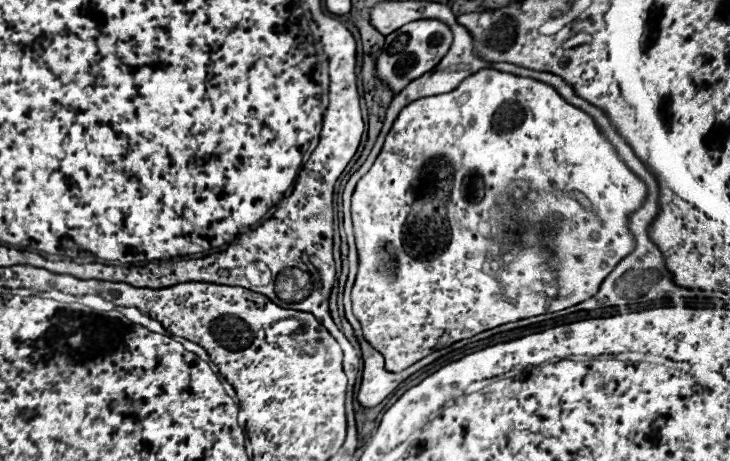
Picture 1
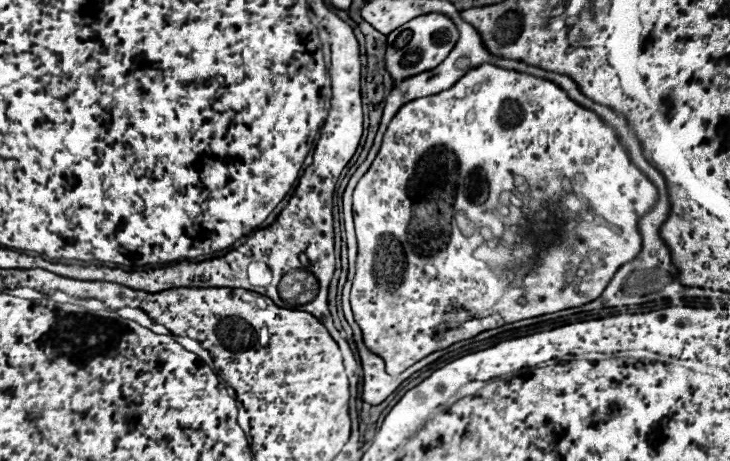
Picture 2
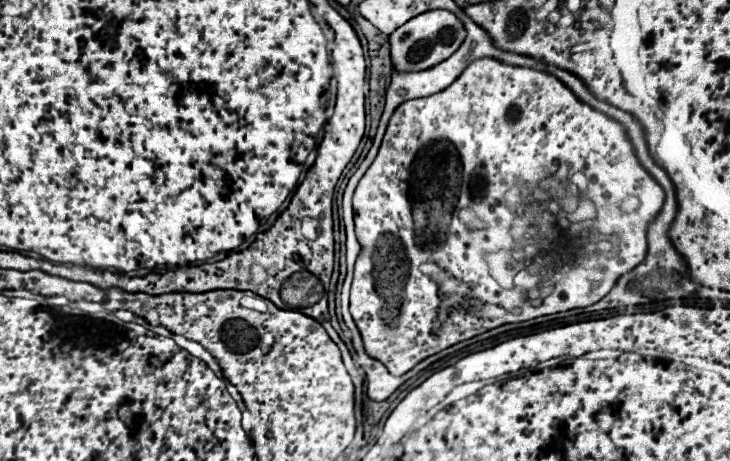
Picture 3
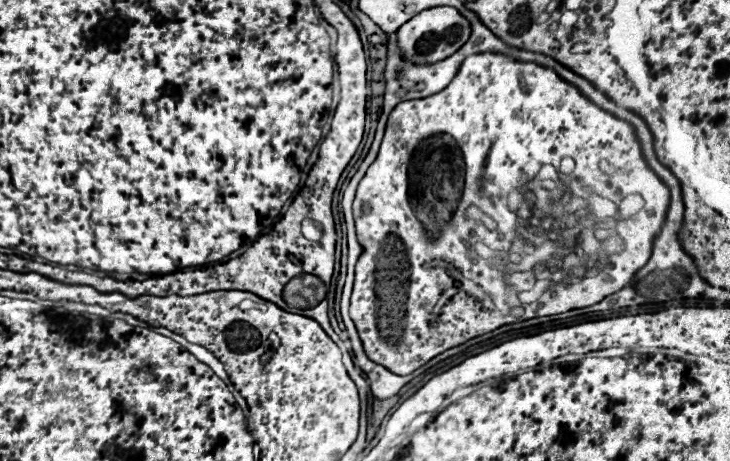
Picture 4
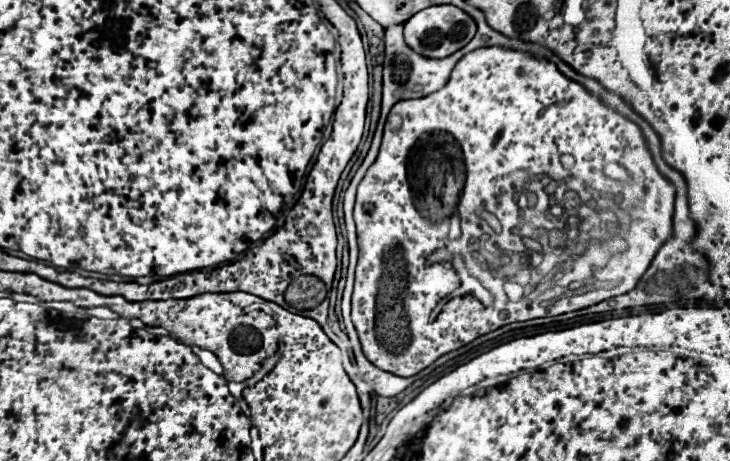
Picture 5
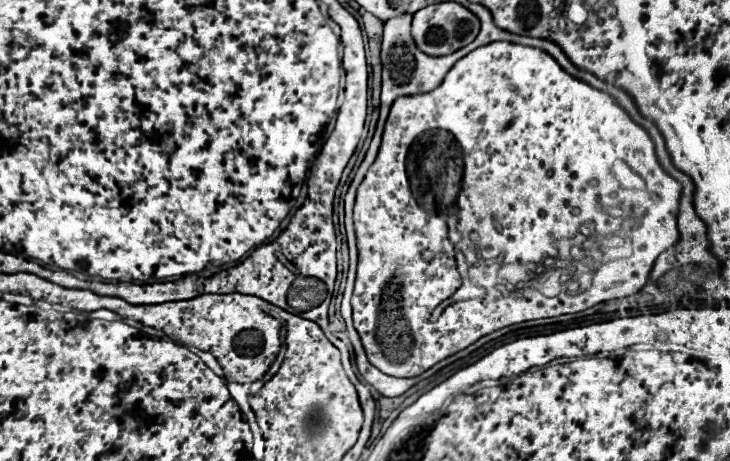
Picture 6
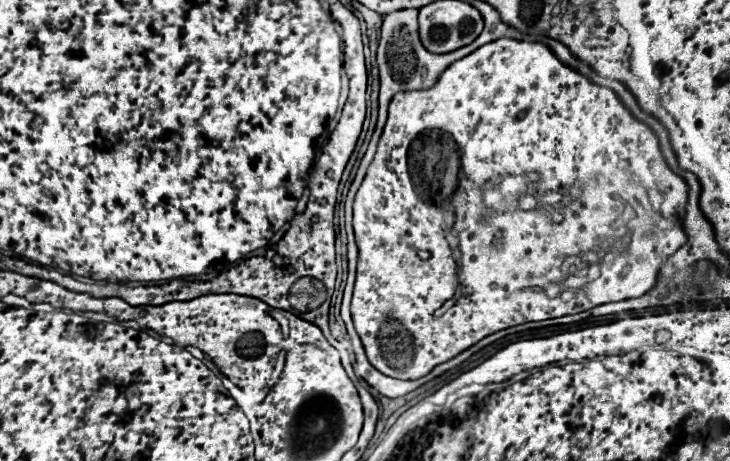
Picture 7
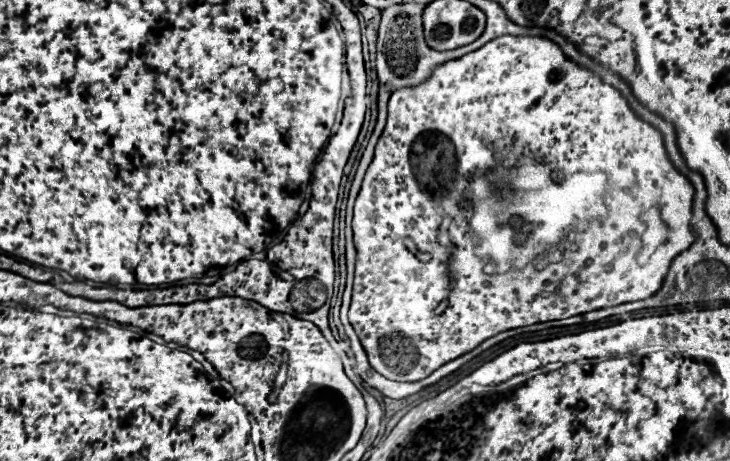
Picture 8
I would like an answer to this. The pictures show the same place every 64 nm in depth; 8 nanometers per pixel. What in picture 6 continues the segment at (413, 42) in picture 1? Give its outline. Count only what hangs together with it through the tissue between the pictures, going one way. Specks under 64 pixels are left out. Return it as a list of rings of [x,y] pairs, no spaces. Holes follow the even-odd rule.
[[[458,2],[430,4],[414,14],[414,28],[412,28],[414,42],[422,52],[426,52],[430,56],[444,56],[444,54],[456,52],[456,50],[464,48],[466,44],[470,44],[478,32],[480,32],[478,16]]]

